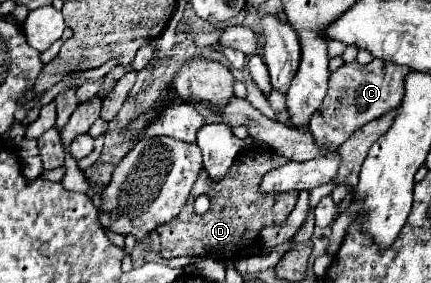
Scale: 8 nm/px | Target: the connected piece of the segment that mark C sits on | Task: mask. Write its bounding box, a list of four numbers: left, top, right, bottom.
[309,59,407,153]

